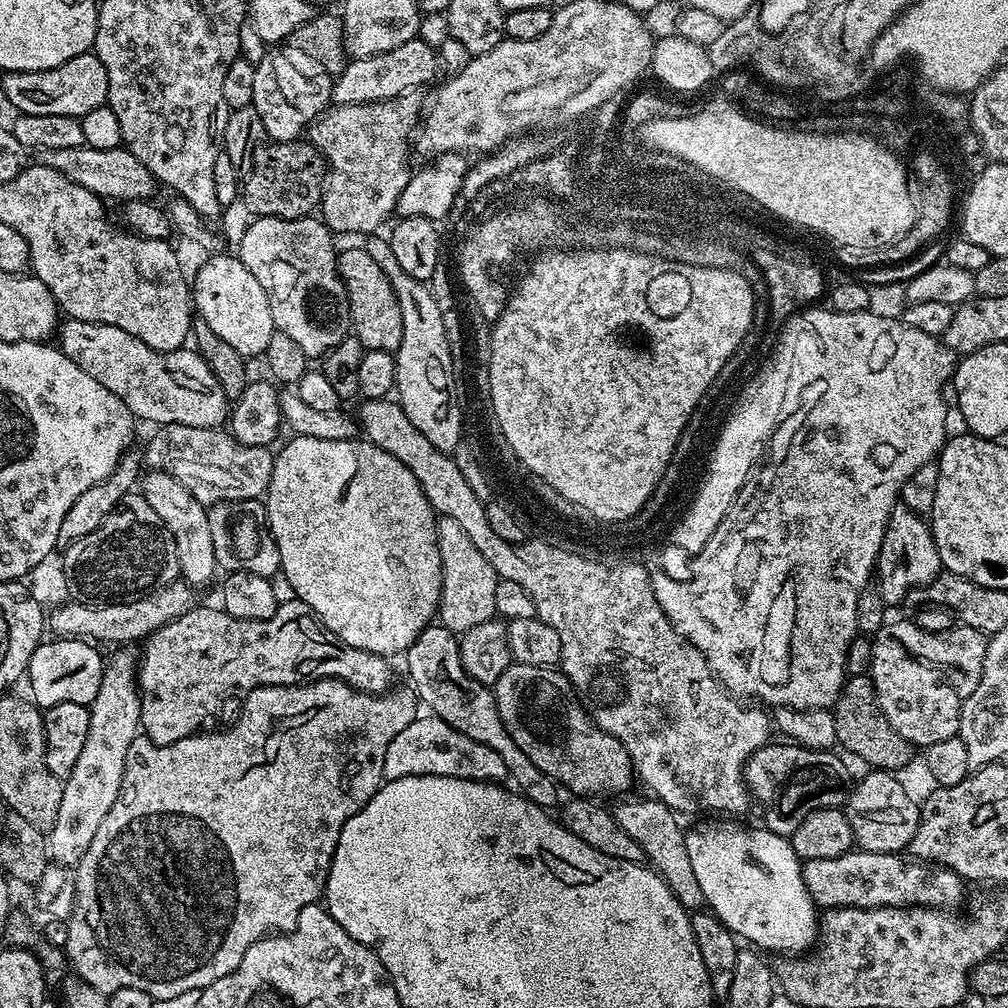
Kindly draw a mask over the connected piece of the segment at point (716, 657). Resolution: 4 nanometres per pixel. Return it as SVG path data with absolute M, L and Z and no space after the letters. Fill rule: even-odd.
M809 306L803 309L804 320L808 320L808 328L812 328L812 332L808 332L808 340L804 340L804 342L814 342L814 344L828 344L828 346L832 346L834 360L844 360L846 366L848 366L848 372L828 372L828 382L830 382L830 402L828 402L828 408L820 408L820 418L816 420L816 426L812 424L808 427L808 430L802 432L801 436L791 436L786 440L787 444L784 448L785 456L780 462L777 485L774 486L773 494L768 497L768 501L764 504L763 511L760 512L758 519L751 525L751 527L747 528L747 531L740 532L740 536L736 536L736 540L732 540L732 544L728 544L728 548L724 548L724 552L720 552L720 556L716 556L716 564L712 564L712 568L708 568L704 572L697 571L695 573L696 584L672 584L672 578L666 578L666 574L663 570L656 570L656 572L653 571L651 573L652 589L654 590L654 598L658 598L658 606L662 606L662 610L666 614L668 621L674 626L674 630L678 630L678 634L682 634L689 642L691 642L691 644L698 646L700 653L708 659L710 670L716 676L717 680L719 680L729 692L735 694L737 697L752 698L748 696L757 696L758 699L765 700L765 702L760 702L763 702L765 705L772 704L771 706L775 706L776 708L831 709L836 701L839 700L840 692L844 689L844 682L846 679L848 647L853 638L858 634L856 630L856 597L859 593L863 592L865 588L869 587L870 580L868 580L868 575L873 575L876 567L876 555L880 552L882 538L886 534L888 515L892 513L892 507L900 500L902 486L912 477L914 470L918 470L918 466L926 466L927 464L933 463L933 461L939 457L940 450L946 443L946 437L949 435L948 404L944 401L943 388L947 389L949 387L952 374L956 371L958 363L957 353L951 352L944 343L937 339L937 337L931 336L930 334L922 334L922 330L914 330L909 324L905 324L903 319L896 318L896 320L891 320L888 316L879 316L879 314L876 313L876 310L846 314L845 312L834 311L831 306L824 306L824 308L820 307L821 306Z

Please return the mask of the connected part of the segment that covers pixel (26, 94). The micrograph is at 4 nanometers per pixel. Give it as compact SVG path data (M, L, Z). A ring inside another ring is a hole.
M95 51L83 52L70 62L50 70L33 72L4 72L4 96L20 114L66 114L81 117L98 110L108 103L106 66L96 57Z

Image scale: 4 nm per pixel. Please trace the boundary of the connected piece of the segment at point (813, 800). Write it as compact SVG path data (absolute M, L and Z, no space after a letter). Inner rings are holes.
M769 742L748 759L744 767L744 781L748 784L753 801L764 807L763 827L779 836L791 837L792 831L814 810L847 805L850 783L848 784L848 768L844 765L843 755L835 756L837 753L832 750L802 748L795 742L780 743L784 744Z

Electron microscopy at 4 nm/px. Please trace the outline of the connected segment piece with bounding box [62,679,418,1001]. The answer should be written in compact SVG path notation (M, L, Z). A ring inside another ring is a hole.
M310 680L307 684L283 684L282 686L266 686L265 688L254 690L244 699L234 723L231 726L225 727L228 728L225 732L216 732L220 730L204 730L194 736L178 738L178 742L170 742L169 744L155 744L143 734L137 736L134 742L130 742L130 750L126 754L126 770L122 774L122 786L120 787L118 798L114 802L114 806L110 806L110 814L106 814L106 818L102 818L102 826L98 826L98 834L94 834L94 842L90 842L86 854L74 868L76 905L71 916L66 921L68 933L64 936L62 948L66 953L66 960L70 968L76 971L75 975L83 980L85 984L94 986L94 990L105 994L114 990L122 990L122 986L135 986L138 990L146 990L146 994L150 994L153 1001L170 999L186 991L201 991L209 988L214 982L218 982L218 978L226 978L226 974L230 974L240 965L246 950L250 950L250 946L254 946L254 942L258 942L261 938L269 934L293 932L296 928L300 911L306 906L317 903L324 895L324 887L328 881L328 871L336 853L338 838L342 834L342 826L346 826L346 822L350 822L350 818L354 818L354 814L358 814L358 810L362 810L362 806L366 806L366 802L370 802L372 795L380 789L381 784L385 783L384 763L386 762L386 750L390 747L390 742L394 742L395 736L402 734L402 730L406 730L406 726L410 726L410 722L416 720L418 715L416 704L418 708L418 697L415 691L408 686L405 686L405 688L396 686L387 692L377 694L358 690L346 683L345 680Z

